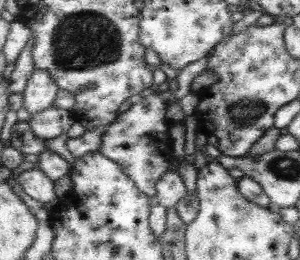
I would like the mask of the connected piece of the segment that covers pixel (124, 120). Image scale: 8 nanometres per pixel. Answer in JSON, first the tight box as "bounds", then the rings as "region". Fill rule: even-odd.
{"bounds":[100,94,174,196],"region":[[[150,94],[121,114],[118,121],[106,126],[100,152],[120,163],[141,191],[158,196],[158,183],[174,169],[170,137],[173,122],[168,120],[168,101],[159,94]]]}

